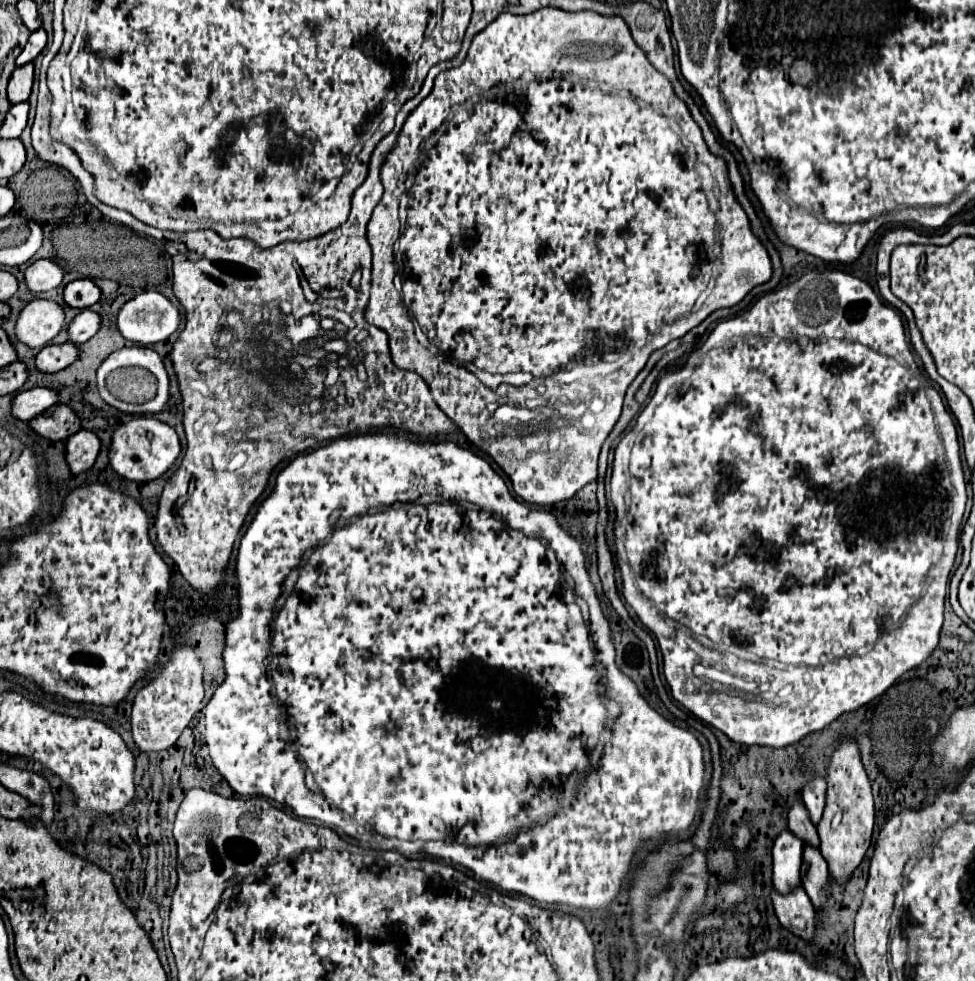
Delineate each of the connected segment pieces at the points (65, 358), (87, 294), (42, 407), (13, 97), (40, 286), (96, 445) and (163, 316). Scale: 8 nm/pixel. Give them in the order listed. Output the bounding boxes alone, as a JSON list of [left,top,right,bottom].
[[36,341,78,373],[64,279,102,309],[12,389,56,421],[8,63,34,103],[26,259,64,291],[66,429,100,473],[116,291,180,345]]

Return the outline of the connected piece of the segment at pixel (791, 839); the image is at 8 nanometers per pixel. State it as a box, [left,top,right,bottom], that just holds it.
[772,829,802,893]

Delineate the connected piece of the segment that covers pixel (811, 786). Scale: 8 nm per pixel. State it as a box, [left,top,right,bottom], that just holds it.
[802,779,826,825]

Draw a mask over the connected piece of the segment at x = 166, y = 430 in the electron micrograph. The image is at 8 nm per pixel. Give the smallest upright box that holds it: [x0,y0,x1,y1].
[110,417,182,483]

